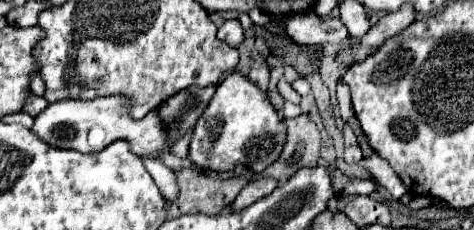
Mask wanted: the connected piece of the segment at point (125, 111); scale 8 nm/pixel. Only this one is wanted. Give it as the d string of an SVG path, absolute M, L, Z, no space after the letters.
M109 95L91 101L57 101L35 117L33 131L51 147L75 149L81 153L101 151L101 147L123 139L133 145L133 151L137 155L157 159L173 145L169 139L169 131L165 131L165 123L161 123L159 109L149 111L149 115L145 115L143 119L133 119L129 115L129 101L123 95Z

